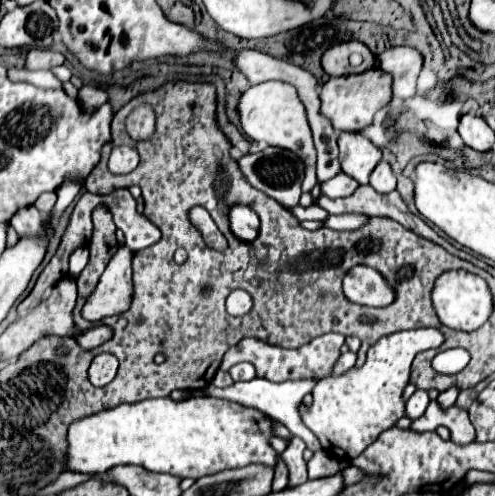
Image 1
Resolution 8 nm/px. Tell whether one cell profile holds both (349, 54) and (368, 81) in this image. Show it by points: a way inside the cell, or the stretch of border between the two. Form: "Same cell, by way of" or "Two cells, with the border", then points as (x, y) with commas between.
Two cells, with the border (330, 77), (348, 76), (349, 74), (362, 74), (363, 72), (368, 72), (369, 70), (372, 70), (375, 67)

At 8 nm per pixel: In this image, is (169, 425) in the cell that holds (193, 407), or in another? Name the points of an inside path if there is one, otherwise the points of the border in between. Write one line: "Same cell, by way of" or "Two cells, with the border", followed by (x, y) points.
Same cell, by way of (179, 413)

